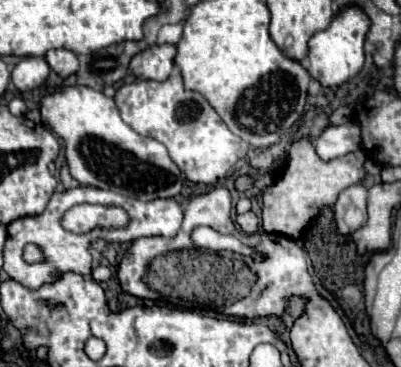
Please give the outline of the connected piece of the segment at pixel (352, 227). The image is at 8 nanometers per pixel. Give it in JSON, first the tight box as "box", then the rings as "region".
{"box":[335,184,367,234],"region":[[[355,184],[345,188],[335,202],[335,222],[341,234],[353,234],[367,222],[367,188]]]}

